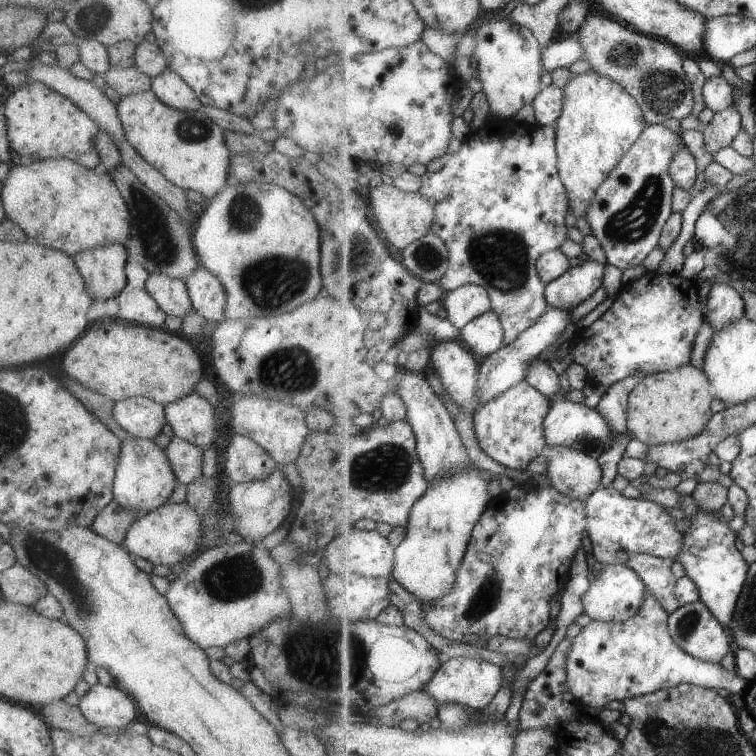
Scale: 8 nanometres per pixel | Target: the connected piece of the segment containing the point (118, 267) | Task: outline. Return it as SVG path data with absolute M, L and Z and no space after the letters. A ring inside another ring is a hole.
M113 242L81 250L72 258L91 299L116 298L125 287L124 267L127 253L124 245Z

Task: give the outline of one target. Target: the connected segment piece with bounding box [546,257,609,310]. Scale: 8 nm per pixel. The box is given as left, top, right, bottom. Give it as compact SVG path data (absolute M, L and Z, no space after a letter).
M585 258L583 264L575 266L557 278L546 288L546 300L555 308L577 309L589 296L593 296L604 285L608 264Z

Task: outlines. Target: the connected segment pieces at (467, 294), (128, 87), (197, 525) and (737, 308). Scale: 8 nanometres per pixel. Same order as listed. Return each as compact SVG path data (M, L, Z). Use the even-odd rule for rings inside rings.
M463 284L444 296L443 305L447 319L456 328L463 329L471 320L492 310L492 297L483 286Z
M110 67L101 77L107 86L113 88L121 97L150 90L150 78L136 67L125 69Z
M164 503L133 520L125 532L121 546L129 555L143 558L155 565L185 564L196 554L201 544L201 515L183 503Z
M714 282L708 294L706 321L713 330L721 330L745 316L744 297L727 283Z

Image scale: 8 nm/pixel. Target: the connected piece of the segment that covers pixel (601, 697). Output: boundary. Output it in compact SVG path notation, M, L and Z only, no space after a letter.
M645 586L645 603L625 622L591 619L571 642L567 656L569 692L582 706L604 709L613 700L644 696L688 683L705 689L725 689L743 698L752 680L726 670L719 662L704 662L681 649L669 633L669 612Z

